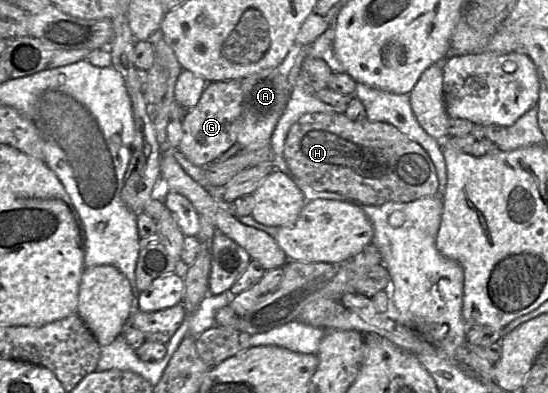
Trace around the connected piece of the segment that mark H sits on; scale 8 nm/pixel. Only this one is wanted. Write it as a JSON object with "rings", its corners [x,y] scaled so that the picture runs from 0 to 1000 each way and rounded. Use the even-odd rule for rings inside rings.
{"rings":[[[562,288],[529,323],[516,397],[533,440],[569,478],[620,491],[637,506],[631,511],[653,522],[750,514],[801,491],[796,427],[781,389],[766,366],[703,310],[642,308],[628,288]]]}

